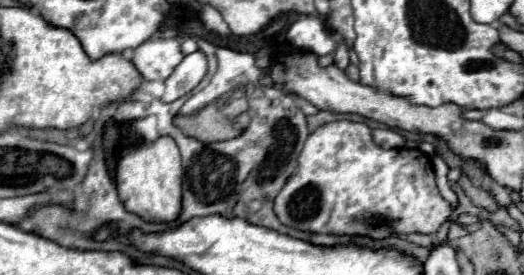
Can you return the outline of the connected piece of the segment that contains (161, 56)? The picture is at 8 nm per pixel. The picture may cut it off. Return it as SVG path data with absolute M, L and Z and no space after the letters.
M154 39L134 49L132 63L148 81L166 81L184 59L178 39Z

